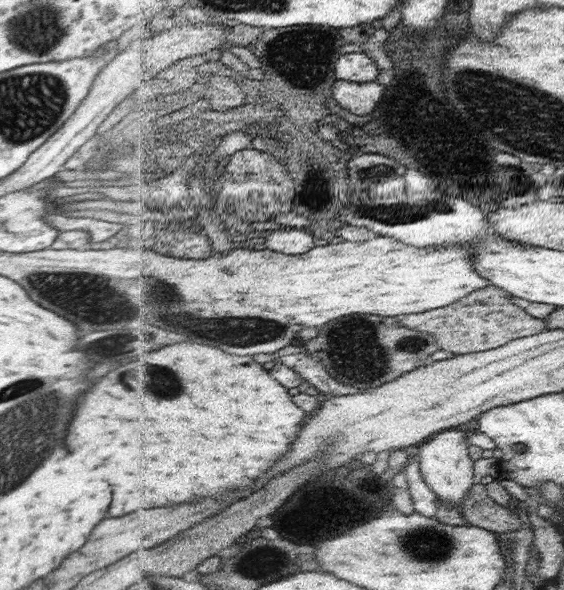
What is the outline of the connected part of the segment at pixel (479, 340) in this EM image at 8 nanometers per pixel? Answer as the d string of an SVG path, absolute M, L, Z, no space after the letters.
M489 286L473 292L461 302L427 312L404 314L398 316L398 319L409 328L432 332L437 337L440 348L447 352L458 355L478 353L548 330L547 319L536 317L522 306L517 306L513 296L514 294L503 288Z

